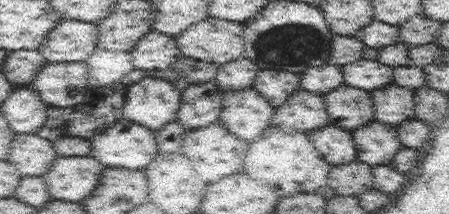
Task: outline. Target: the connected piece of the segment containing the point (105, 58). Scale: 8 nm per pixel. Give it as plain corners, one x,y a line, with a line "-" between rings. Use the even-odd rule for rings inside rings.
97,48
98,52
90,57
88,84
93,92
104,86
116,83
136,68
132,62
132,52
114,52
116,48

